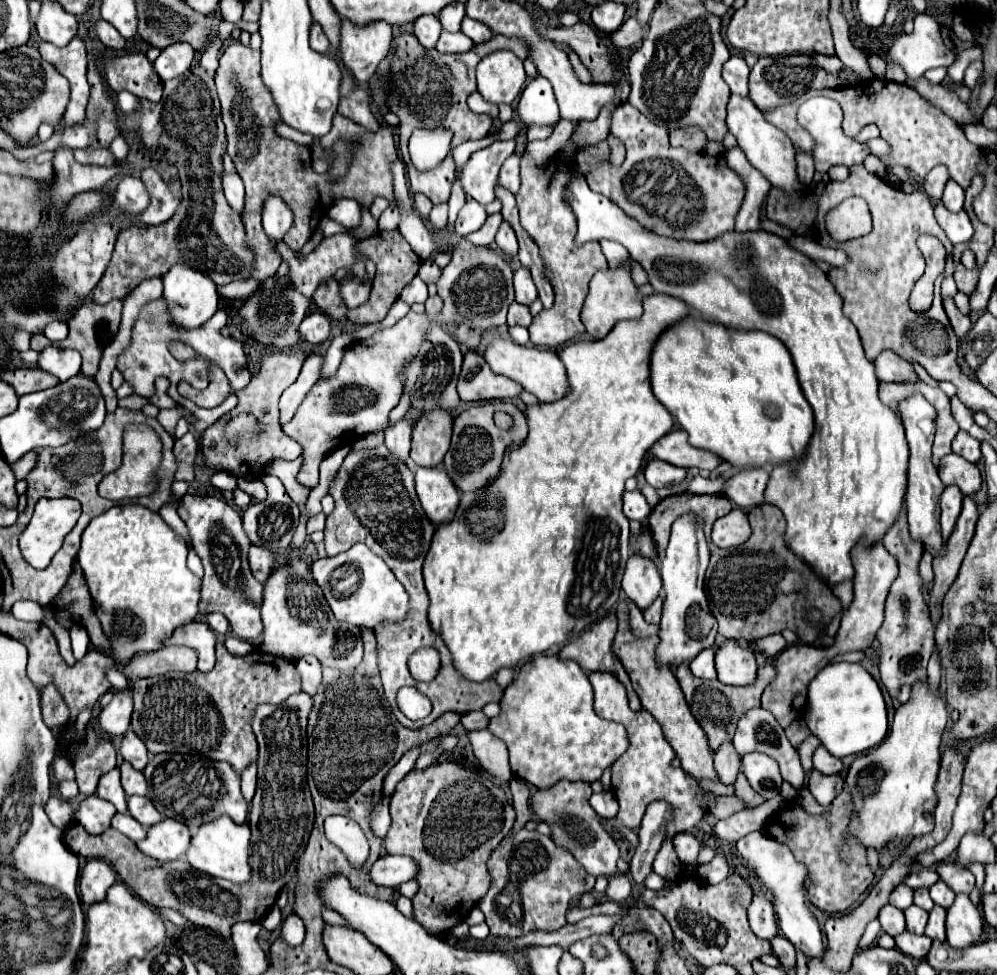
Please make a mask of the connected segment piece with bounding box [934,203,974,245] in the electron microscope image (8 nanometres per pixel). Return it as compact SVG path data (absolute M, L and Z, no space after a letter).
M936 203L934 205L934 217L938 221L938 225L944 229L944 233L948 235L948 239L956 245L956 243L966 243L974 229L972 229L972 223L966 215L966 211L958 211L958 213L952 213L948 211L942 203Z

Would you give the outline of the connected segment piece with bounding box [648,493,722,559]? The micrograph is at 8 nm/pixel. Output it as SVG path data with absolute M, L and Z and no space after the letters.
M692 493L670 495L652 509L648 523L650 523L650 533L656 543L656 551L660 559L664 557L664 551L668 547L672 523L686 513L702 517L702 511L714 511L716 509L714 497L722 497L722 495L692 495Z

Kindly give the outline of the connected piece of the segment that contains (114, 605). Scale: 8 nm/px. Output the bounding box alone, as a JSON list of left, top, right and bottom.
[78,505,200,663]

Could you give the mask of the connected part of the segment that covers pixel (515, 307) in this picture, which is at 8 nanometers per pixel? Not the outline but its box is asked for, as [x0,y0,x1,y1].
[508,301,532,327]

